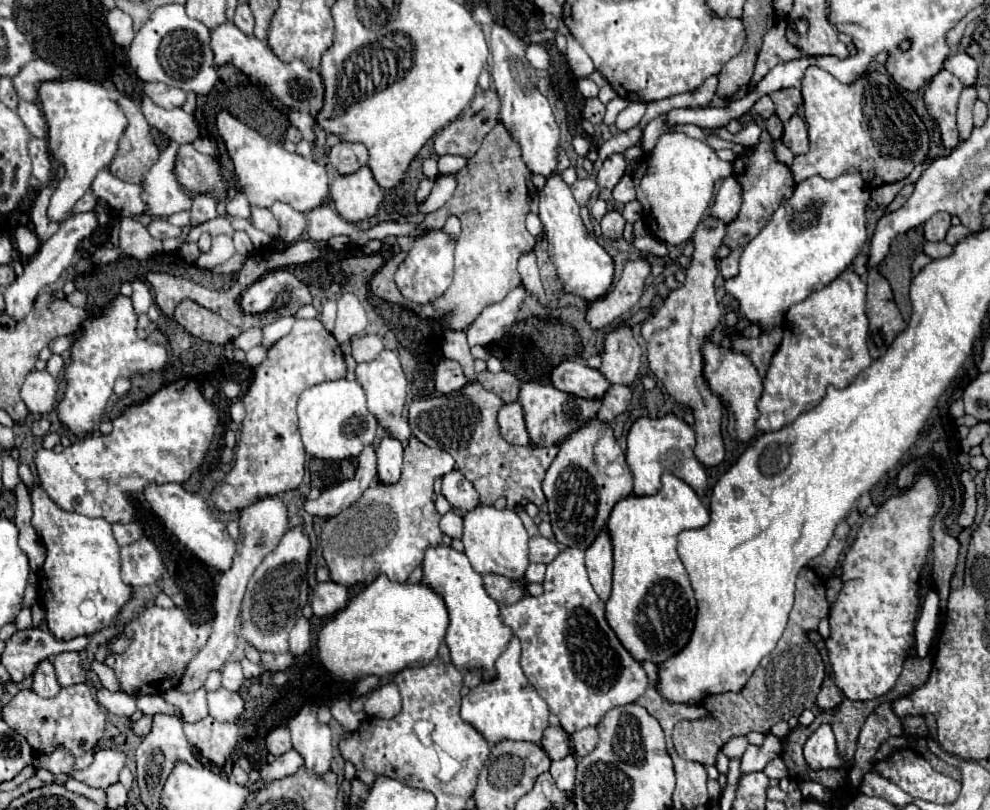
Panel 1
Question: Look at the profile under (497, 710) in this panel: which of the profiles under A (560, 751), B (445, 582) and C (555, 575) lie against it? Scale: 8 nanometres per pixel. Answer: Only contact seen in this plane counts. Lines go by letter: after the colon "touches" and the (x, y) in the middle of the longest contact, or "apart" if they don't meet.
A: touches (542, 734)
B: touches (496, 660)
C: touches (526, 676)

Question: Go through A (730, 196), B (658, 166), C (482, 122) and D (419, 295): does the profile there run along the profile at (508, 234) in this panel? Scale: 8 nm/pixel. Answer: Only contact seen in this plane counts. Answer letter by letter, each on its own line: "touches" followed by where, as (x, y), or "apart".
A: apart
B: apart
C: touches (483, 139)
D: touches (440, 294)

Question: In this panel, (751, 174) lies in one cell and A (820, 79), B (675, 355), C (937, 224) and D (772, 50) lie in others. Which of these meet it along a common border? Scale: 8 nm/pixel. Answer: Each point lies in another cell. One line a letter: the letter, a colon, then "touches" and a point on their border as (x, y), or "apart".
A: touches (792, 175)
B: touches (724, 233)
C: apart
D: apart

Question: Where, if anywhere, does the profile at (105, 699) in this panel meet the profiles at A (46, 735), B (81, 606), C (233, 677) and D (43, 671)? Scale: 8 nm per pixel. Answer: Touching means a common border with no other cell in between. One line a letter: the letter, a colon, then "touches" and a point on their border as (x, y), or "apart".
A: touches (98, 702)
B: apart
C: apart
D: apart

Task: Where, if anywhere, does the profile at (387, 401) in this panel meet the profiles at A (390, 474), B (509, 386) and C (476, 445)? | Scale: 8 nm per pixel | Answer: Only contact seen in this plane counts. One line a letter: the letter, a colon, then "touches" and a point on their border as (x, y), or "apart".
A: touches (395, 437)
B: apart
C: touches (409, 425)

